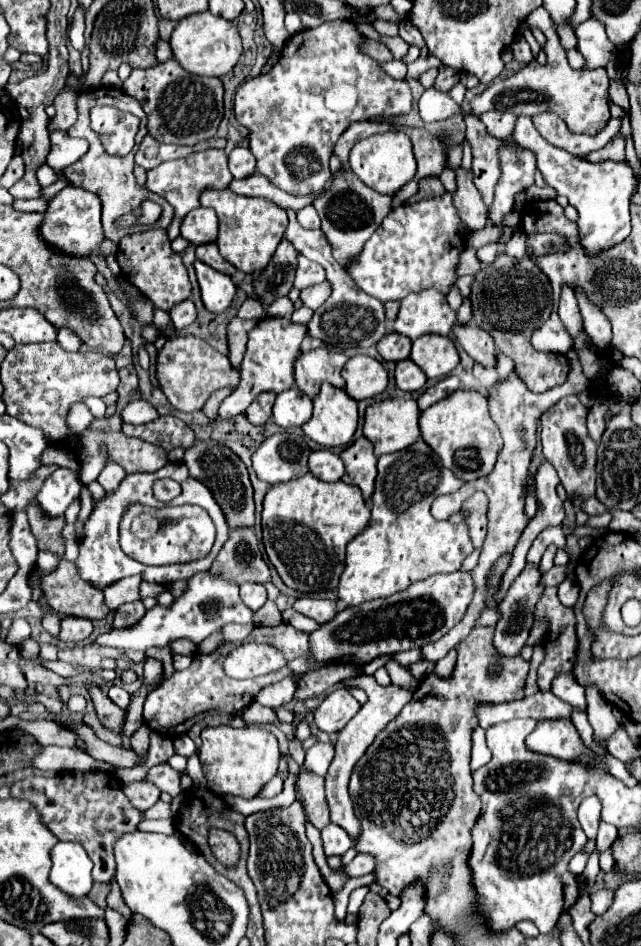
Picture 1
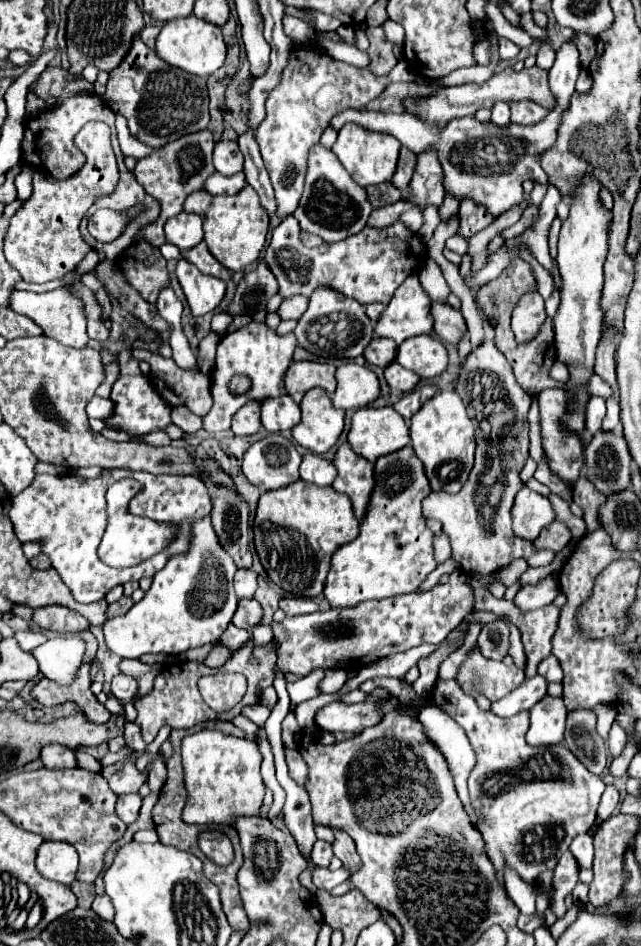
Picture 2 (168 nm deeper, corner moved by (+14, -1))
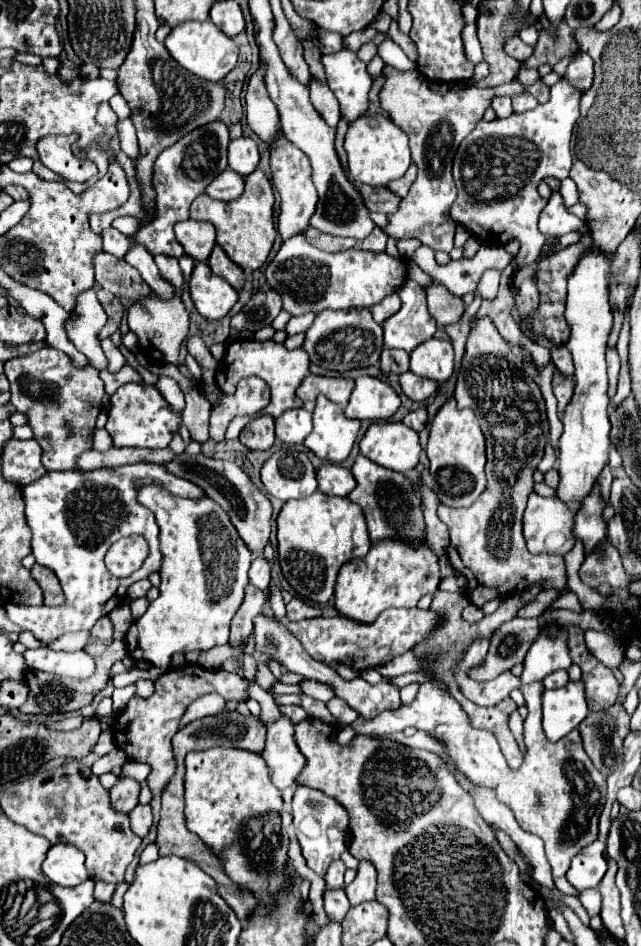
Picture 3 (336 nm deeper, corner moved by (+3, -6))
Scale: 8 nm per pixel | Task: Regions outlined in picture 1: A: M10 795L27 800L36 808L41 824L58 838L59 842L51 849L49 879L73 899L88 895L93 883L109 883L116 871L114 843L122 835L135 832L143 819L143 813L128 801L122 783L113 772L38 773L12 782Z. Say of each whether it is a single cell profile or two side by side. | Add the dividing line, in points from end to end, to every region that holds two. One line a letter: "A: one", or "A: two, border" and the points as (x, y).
A: two, border (59, 841), (75, 841), (85, 850), (93, 864), (90, 872), (93, 882)

